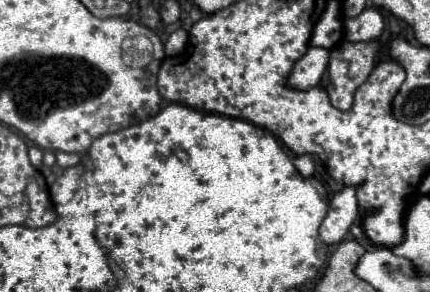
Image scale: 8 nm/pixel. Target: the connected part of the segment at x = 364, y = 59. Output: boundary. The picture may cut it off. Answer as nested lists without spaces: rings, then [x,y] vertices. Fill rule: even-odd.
[[[343,41],[331,51],[329,61],[329,81],[327,91],[335,107],[347,111],[353,105],[355,89],[369,77],[375,65],[375,55],[379,53],[381,43],[349,43]]]

